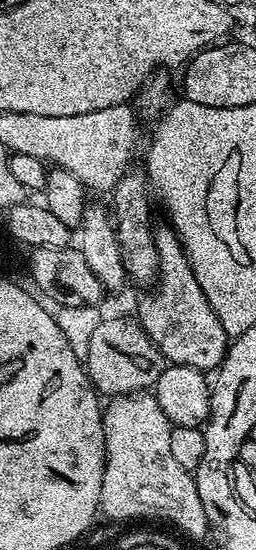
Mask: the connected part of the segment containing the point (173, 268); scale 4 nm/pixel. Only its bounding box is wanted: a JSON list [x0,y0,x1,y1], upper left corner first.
[138,226,230,374]

